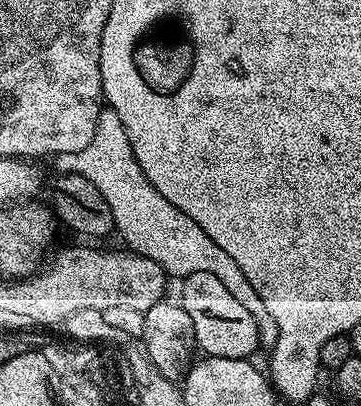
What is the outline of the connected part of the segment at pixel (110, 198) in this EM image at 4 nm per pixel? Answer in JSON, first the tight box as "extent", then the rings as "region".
{"extent":[53,107,277,347],"region":[[[110,107],[100,109],[97,131],[93,131],[89,144],[81,147],[81,151],[58,154],[53,164],[59,173],[72,173],[89,179],[89,183],[105,195],[105,203],[109,203],[109,211],[113,211],[114,232],[117,237],[119,233],[130,252],[153,259],[153,263],[160,265],[172,278],[182,279],[193,275],[193,271],[209,271],[209,275],[217,275],[217,279],[229,287],[233,299],[253,315],[259,325],[260,346],[270,347],[277,343],[277,323],[273,323],[273,315],[269,315],[265,303],[261,303],[261,295],[257,295],[245,275],[241,275],[241,267],[237,267],[237,263],[233,263],[233,259],[229,259],[229,255],[225,255],[225,251],[221,251],[221,247],[217,247],[217,243],[213,243],[213,239],[209,239],[209,235],[205,235],[189,215],[185,215],[185,211],[177,211],[177,207],[173,207],[173,203],[169,203],[169,199],[165,199],[161,191],[145,179],[117,111]]]}

